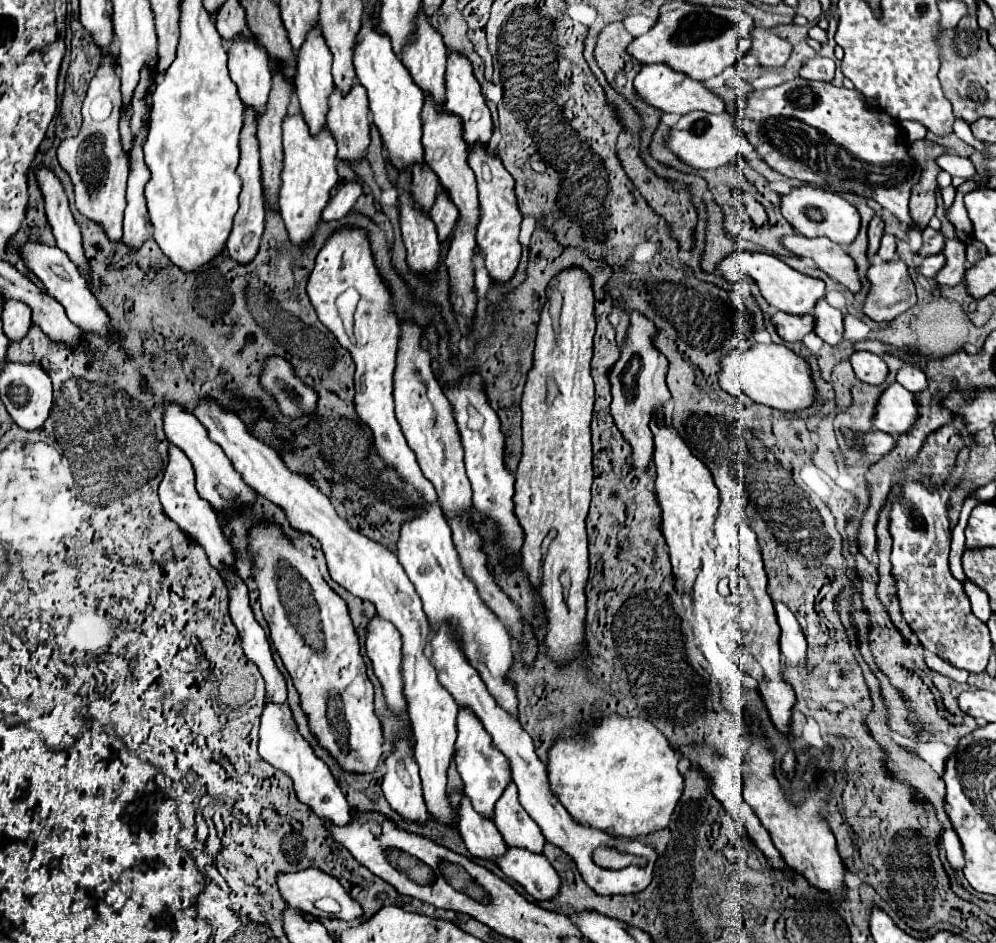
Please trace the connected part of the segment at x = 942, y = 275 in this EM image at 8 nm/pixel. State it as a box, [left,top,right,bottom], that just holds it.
[936,237,966,287]

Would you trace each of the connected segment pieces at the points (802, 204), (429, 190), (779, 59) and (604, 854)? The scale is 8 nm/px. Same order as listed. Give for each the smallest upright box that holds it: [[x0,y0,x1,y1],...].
[[782,187,860,245],[412,163,440,211],[750,29,790,67],[594,847,632,869]]

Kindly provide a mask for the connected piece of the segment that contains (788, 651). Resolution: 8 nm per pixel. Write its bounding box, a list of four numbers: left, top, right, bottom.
[776,603,808,667]

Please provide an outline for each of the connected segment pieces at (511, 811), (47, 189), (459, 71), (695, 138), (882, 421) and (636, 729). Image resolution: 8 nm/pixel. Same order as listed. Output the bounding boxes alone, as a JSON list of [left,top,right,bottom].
[[494,781,544,853],[38,167,88,273],[444,51,492,145],[668,111,754,169],[874,383,918,435],[548,715,684,837]]

